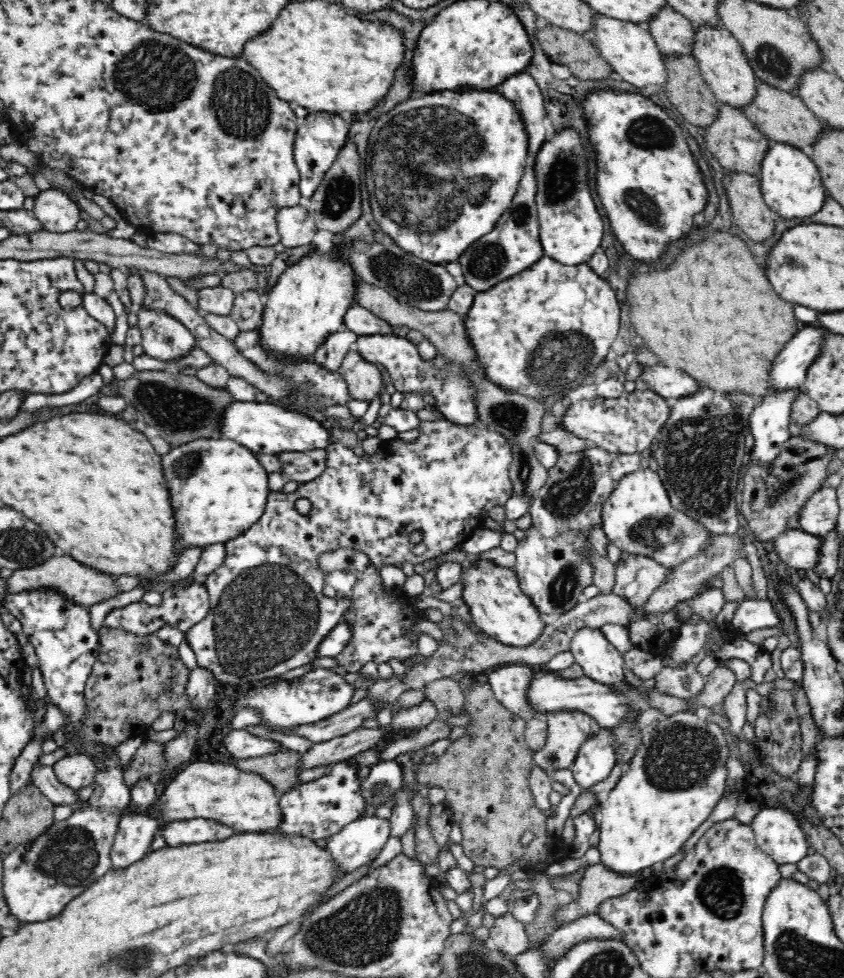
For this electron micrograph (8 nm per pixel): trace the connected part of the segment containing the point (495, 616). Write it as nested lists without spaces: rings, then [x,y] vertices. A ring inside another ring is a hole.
[[[491,558],[466,560],[460,564],[460,580],[462,581],[461,602],[468,606],[472,625],[476,629],[492,635],[504,644],[524,646],[530,644],[536,636],[542,634],[545,623],[538,617],[533,602],[522,593],[513,568],[498,566]]]

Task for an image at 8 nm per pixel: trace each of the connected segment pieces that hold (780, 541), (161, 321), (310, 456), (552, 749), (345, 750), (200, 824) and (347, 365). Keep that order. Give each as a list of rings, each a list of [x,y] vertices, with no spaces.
[[[786,528],[773,539],[774,554],[794,570],[802,574],[814,568],[816,558],[818,558],[818,546],[820,546],[820,536],[811,532],[806,532],[803,528]]]
[[[145,303],[138,308],[137,327],[142,332],[142,346],[146,354],[170,360],[186,354],[195,346],[195,339],[189,328],[175,316],[159,308],[150,308]]]
[[[324,449],[306,452],[282,450],[274,455],[280,460],[278,472],[287,482],[297,482],[301,485],[312,483],[322,475],[326,468],[326,451]]]
[[[581,714],[548,716],[547,742],[544,749],[534,754],[534,763],[545,772],[566,770],[580,756],[584,744],[603,728]]]
[[[362,726],[331,740],[313,743],[312,748],[298,759],[298,772],[342,763],[374,747],[383,738],[382,732],[384,728],[368,729]]]
[[[196,819],[170,824],[160,831],[166,847],[182,847],[193,844],[221,841],[238,833],[234,827],[212,820]]]
[[[355,347],[345,352],[339,373],[346,379],[352,399],[372,401],[384,390],[382,372]]]

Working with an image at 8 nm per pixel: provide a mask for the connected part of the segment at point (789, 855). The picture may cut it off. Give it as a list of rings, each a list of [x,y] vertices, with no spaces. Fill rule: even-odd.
[[[762,808],[750,826],[758,846],[779,865],[796,864],[812,851],[795,817],[782,809]]]

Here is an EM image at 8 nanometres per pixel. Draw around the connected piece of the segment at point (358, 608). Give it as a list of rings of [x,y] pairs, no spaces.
[[[340,549],[329,555],[322,555],[319,561],[325,570],[351,571],[357,577],[353,588],[353,605],[344,618],[344,620],[355,622],[354,638],[340,654],[337,654],[339,666],[347,672],[358,673],[359,676],[376,682],[380,675],[377,665],[393,657],[400,661],[406,660],[418,653],[417,638],[409,634],[409,629],[423,615],[423,611],[418,608],[417,603],[394,603],[392,601],[393,591],[388,591],[383,587],[380,575],[376,573],[374,567],[369,566],[368,557],[354,553],[350,549]]]

